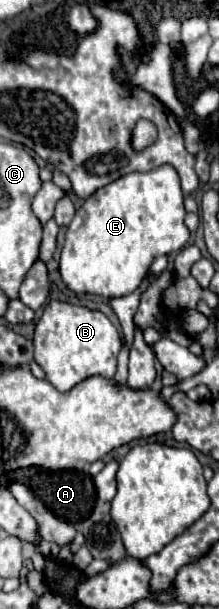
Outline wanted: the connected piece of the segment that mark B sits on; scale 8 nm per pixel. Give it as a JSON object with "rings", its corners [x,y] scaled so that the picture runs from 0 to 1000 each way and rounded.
{"rings":[[[251,493],[224,496],[187,516],[187,525],[169,529],[151,568],[160,594],[205,608],[215,624],[269,644],[306,644],[416,617],[507,624],[534,604],[534,581],[562,571],[543,545],[470,512]]]}

